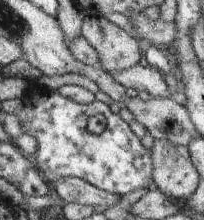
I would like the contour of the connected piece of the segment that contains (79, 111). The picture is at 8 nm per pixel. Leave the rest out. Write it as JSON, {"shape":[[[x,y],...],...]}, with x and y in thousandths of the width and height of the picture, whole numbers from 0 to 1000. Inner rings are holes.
{"shape":[[[270,414],[270,491],[142,491],[93,518],[118,605],[181,632],[181,764],[245,845],[289,809],[387,805],[510,868],[613,882],[672,855],[750,845],[745,686],[701,668],[632,559],[495,459],[426,473],[358,464]],[[466,518],[525,536],[525,577],[495,609],[426,591],[426,545]]]}

